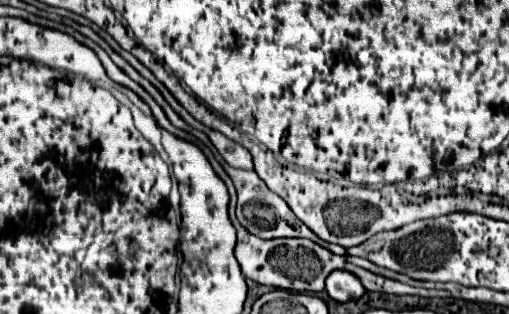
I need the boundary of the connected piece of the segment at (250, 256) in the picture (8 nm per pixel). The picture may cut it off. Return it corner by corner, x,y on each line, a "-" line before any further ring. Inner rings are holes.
236,218
232,222
238,230
236,258
240,262
240,270
246,278
250,278
258,284
266,284
266,286
274,286
274,288
282,288
282,290
290,290
290,292
322,292
324,280
328,278
330,272
334,272
334,270
352,272
352,268
354,268
354,264
346,262
344,256
336,256
312,240
304,240
304,238
262,240
258,236
250,234
244,226
240,226
240,222
-
304,246
308,246
308,254
304,254

